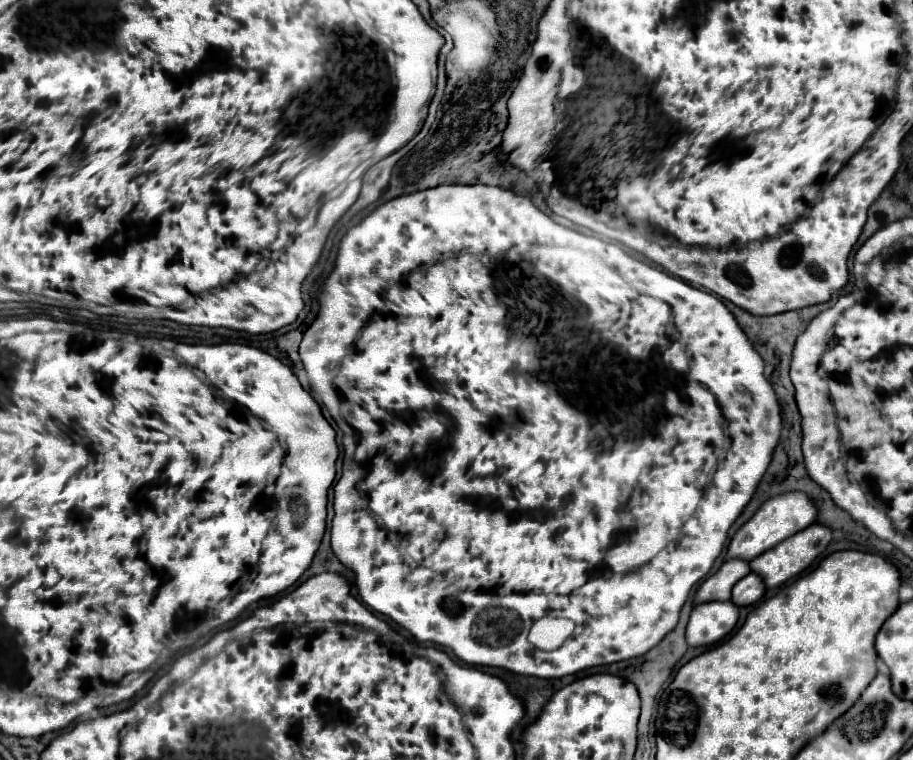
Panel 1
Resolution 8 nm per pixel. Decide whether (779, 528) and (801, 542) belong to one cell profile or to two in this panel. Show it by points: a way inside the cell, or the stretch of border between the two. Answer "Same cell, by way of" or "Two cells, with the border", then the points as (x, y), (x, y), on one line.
Two cells, with the border (749, 562), (815, 522)

